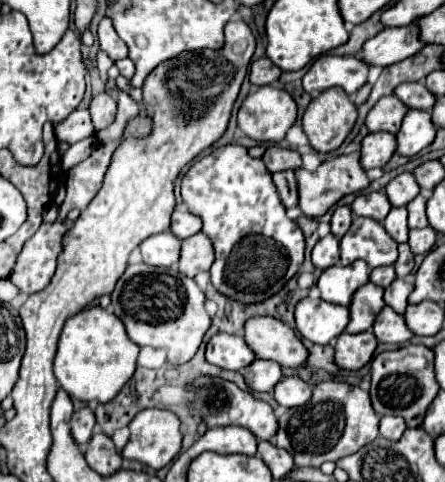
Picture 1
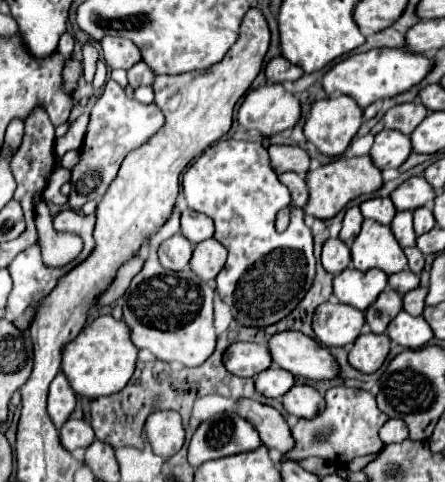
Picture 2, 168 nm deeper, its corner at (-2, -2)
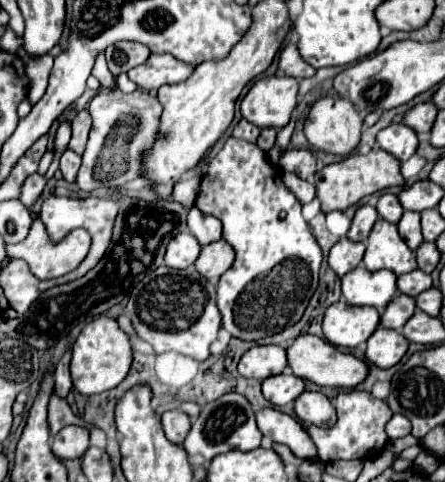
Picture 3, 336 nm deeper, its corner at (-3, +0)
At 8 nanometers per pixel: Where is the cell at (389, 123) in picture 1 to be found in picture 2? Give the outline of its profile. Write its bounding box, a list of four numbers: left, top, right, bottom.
[384,102,428,134]

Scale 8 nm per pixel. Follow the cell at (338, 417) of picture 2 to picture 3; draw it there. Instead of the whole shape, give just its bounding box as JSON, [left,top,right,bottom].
[307,390,393,464]

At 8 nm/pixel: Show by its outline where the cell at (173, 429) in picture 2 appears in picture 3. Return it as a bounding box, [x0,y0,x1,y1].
[161,408,191,444]

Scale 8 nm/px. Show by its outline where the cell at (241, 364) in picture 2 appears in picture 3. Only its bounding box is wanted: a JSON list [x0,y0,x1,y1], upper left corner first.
[237,344,287,380]

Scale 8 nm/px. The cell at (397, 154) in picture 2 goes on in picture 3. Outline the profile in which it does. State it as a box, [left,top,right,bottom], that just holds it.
[377,124,419,162]

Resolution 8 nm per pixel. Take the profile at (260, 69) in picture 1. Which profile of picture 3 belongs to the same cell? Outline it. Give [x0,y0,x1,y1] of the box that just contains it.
[279,44,315,80]

